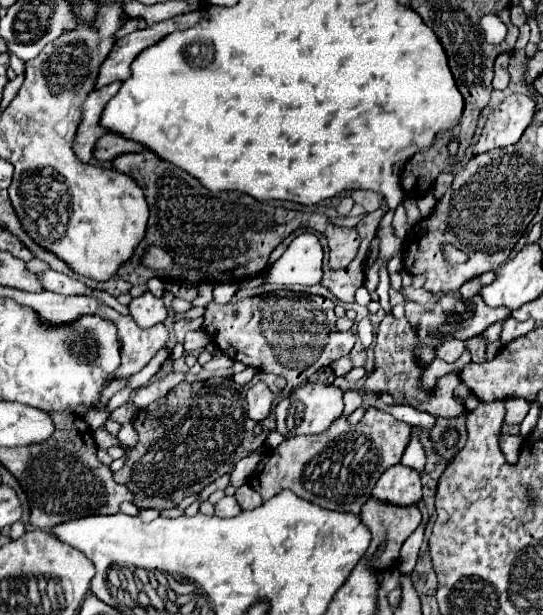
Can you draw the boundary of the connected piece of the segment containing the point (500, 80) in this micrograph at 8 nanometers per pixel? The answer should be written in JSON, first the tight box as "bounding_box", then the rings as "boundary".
{"bounding_box":[492,52,514,90],"boundary":[[[504,52],[496,58],[496,62],[494,62],[494,82],[492,82],[494,90],[504,90],[508,86],[508,78],[510,78],[508,76],[508,60],[512,58],[512,54],[514,52]]]}

